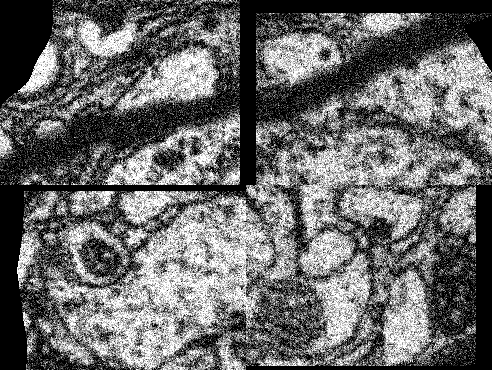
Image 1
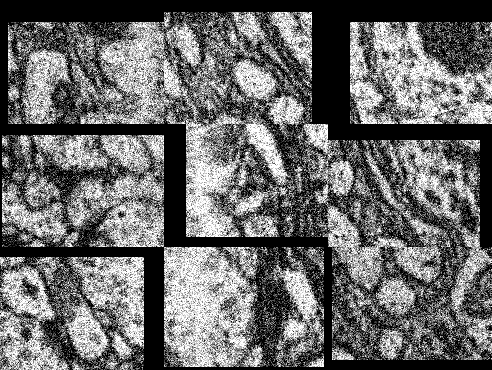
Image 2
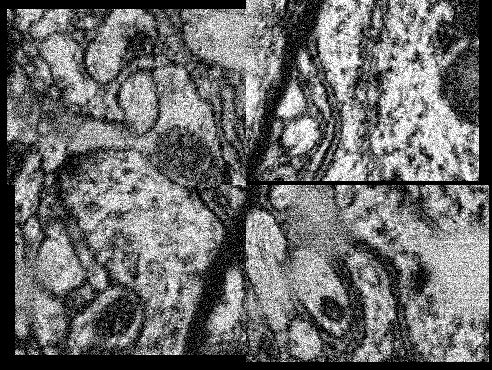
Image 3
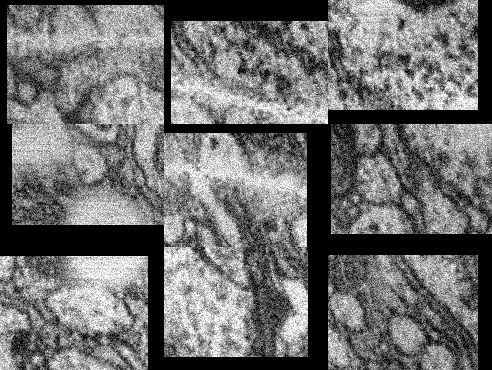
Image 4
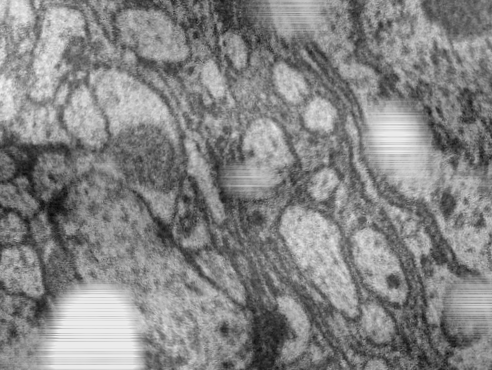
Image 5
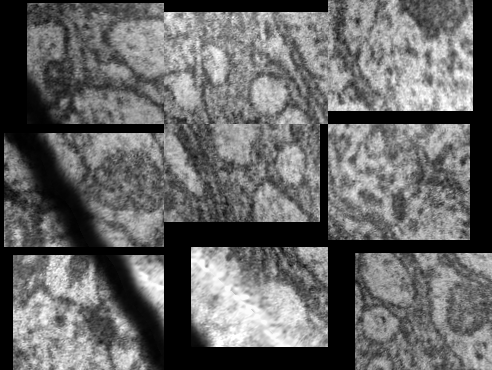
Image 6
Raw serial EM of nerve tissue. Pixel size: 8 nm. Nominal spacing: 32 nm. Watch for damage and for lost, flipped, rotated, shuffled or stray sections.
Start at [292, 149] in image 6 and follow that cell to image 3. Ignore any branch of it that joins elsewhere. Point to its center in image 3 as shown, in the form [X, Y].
[284, 192]

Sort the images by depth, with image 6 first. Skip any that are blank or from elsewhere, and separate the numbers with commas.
6, 2, 5, 1, 4, 3

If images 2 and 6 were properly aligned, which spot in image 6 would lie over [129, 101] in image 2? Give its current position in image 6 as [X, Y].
[135, 80]

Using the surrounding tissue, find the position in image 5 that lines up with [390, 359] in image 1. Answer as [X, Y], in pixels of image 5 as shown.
[180, 54]

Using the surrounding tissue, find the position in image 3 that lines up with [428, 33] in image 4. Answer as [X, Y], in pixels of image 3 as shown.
[459, 144]

